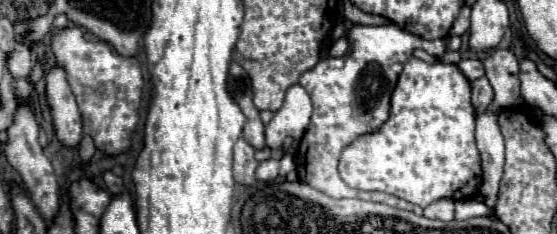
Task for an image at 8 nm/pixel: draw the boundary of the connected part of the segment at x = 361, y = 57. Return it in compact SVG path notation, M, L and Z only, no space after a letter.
M355 24L349 34L349 52L341 58L321 60L315 68L301 74L299 84L309 92L313 102L313 116L311 124L299 144L295 164L299 180L309 184L311 188L321 190L331 198L361 198L369 202L381 202L387 206L403 208L415 214L423 210L407 200L401 200L387 192L361 192L349 188L337 172L337 162L341 150L353 142L357 136L365 132L377 130L389 116L389 96L397 84L397 76L407 58L411 58L413 48L423 48L431 56L443 56L447 52L447 38L438 40L423 40L419 36L409 34L407 30L399 28L397 24L387 26L361 26Z

